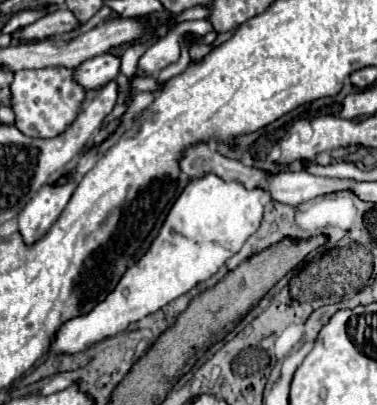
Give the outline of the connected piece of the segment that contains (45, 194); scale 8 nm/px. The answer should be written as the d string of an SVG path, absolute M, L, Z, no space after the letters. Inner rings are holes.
M70 180L64 186L44 184L40 192L30 200L30 204L26 204L26 208L18 216L18 230L26 246L46 236L46 232L52 228L52 224L66 208L72 192L74 192L74 180Z

